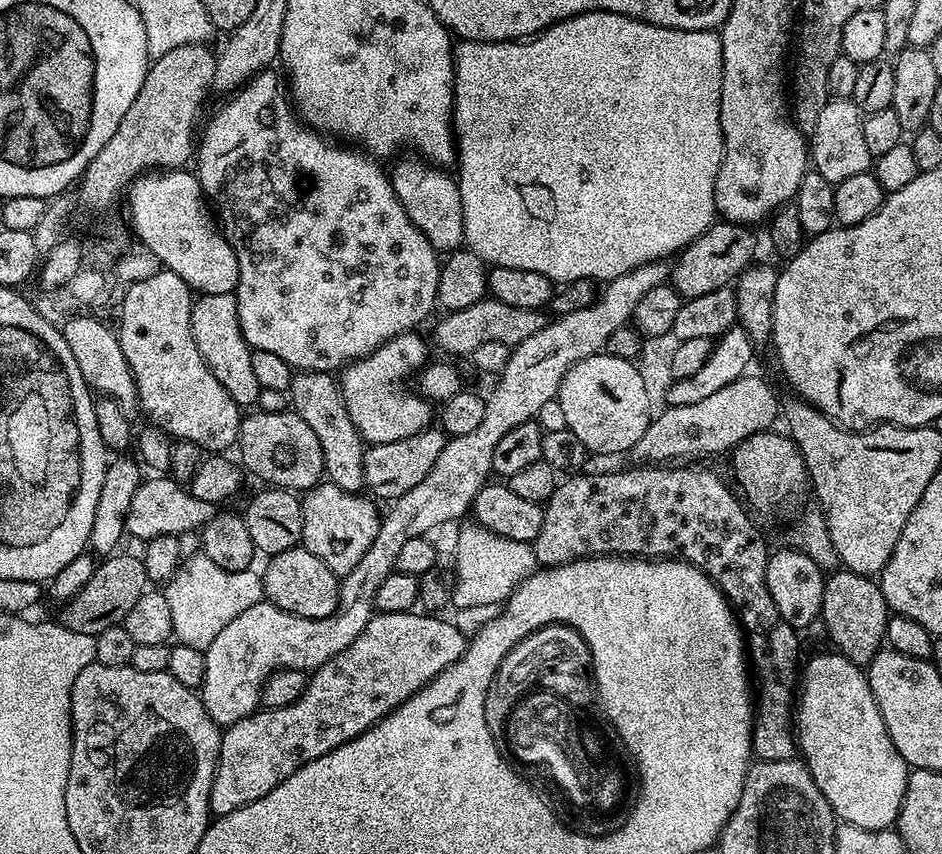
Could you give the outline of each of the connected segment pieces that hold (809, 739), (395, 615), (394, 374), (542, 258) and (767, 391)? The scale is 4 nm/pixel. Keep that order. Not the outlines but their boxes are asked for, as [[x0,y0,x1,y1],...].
[[794,650,910,832],[210,610,466,816],[339,330,433,445],[452,12,724,284],[630,374,782,462]]

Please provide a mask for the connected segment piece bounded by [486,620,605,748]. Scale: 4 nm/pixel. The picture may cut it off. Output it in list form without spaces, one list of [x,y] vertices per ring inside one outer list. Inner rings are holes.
[[[544,620],[536,628],[528,628],[520,640],[512,640],[512,648],[500,656],[496,668],[492,668],[494,684],[488,690],[488,710],[486,718],[494,732],[498,746],[502,748],[502,734],[506,732],[506,722],[502,714],[514,702],[514,698],[530,686],[548,686],[558,688],[558,702],[592,702],[596,696],[604,699],[600,689],[600,672],[596,672],[596,652],[592,652],[592,640],[584,636],[584,631],[576,628],[572,620]]]

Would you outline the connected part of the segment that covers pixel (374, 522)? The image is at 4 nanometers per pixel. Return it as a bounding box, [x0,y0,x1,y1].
[303,482,382,577]

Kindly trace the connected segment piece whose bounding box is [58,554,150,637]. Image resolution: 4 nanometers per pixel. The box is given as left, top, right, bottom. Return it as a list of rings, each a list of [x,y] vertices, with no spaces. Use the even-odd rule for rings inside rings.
[[[112,554],[101,559],[96,565],[94,574],[74,598],[63,605],[58,616],[59,623],[70,630],[78,630],[78,634],[95,636],[115,624],[123,624],[126,614],[130,614],[134,602],[142,598],[142,594],[149,587],[150,581],[146,574],[146,566],[139,555],[120,556]]]

